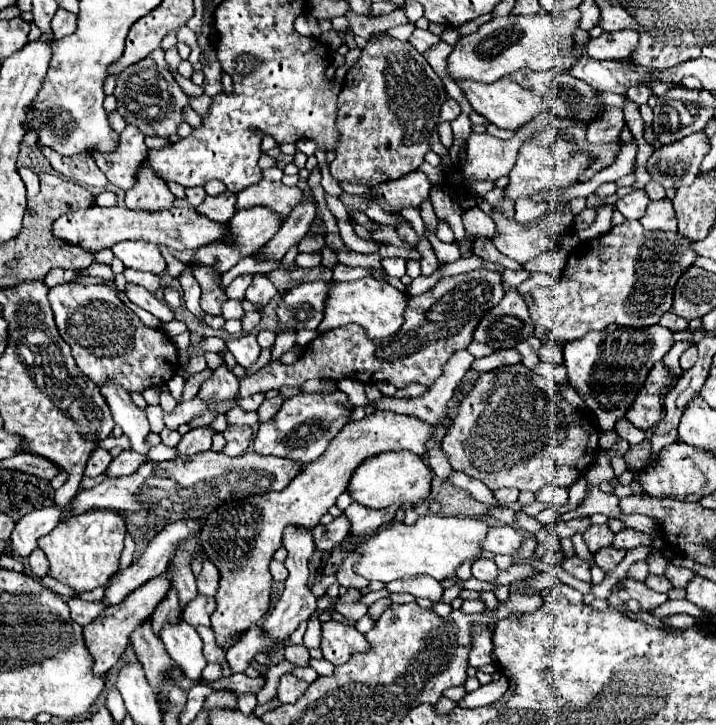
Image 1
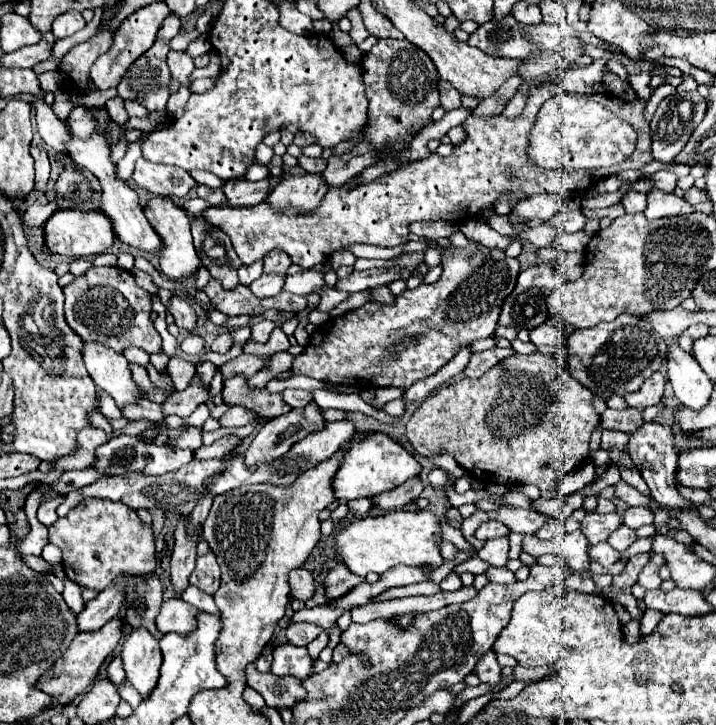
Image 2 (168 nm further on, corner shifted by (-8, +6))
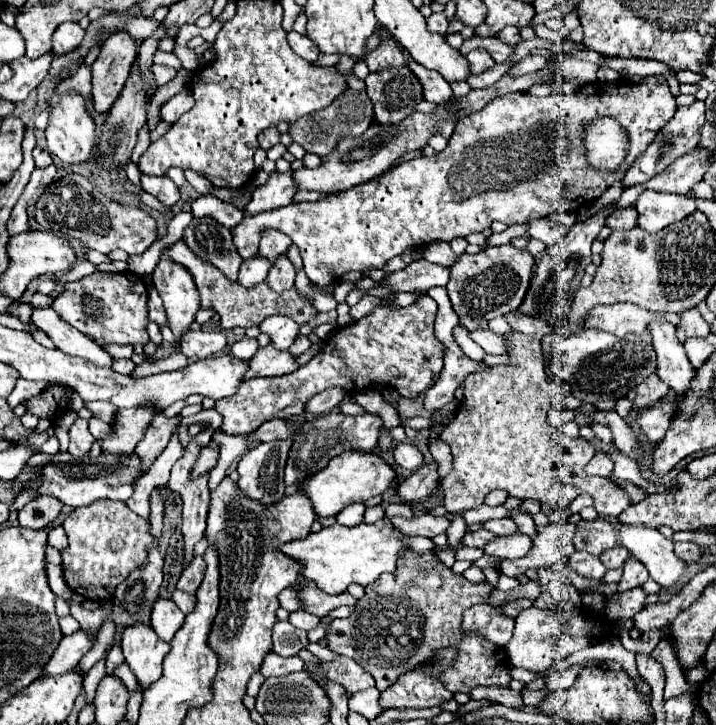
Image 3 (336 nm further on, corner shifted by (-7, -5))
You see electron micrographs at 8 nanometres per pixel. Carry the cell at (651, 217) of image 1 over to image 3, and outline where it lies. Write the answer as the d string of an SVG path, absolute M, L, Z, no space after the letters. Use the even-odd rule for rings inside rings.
M642 191L634 203L638 211L638 227L648 233L656 233L684 217L688 217L696 207L686 195L674 195L664 191Z

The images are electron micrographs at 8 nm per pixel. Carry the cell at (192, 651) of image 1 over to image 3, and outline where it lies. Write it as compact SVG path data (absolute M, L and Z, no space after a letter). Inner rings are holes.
M158 597L150 615L150 625L154 627L154 631L164 641L172 641L172 637L182 627L182 623L184 623L184 613L178 607L174 607L172 599Z

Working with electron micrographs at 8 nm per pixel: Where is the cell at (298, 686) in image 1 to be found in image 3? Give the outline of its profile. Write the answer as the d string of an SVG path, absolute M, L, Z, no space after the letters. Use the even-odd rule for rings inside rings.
M268 653L260 667L260 673L264 677L280 677L280 675L288 675L302 669L304 669L304 661L300 657L280 657L280 655Z

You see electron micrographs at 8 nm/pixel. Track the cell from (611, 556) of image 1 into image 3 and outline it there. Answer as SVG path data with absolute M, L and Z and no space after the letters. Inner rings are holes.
M574 551L570 555L568 565L584 579L602 579L606 573L606 567L602 565L602 561L594 555L586 555L586 551Z

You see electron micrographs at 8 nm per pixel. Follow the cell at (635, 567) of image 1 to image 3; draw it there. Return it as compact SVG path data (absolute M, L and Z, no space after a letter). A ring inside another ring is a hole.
M630 557L624 563L624 573L622 573L622 579L618 583L618 591L622 593L622 591L628 591L632 587L640 587L646 579L648 579L646 567L642 567L642 563L638 563L638 559Z

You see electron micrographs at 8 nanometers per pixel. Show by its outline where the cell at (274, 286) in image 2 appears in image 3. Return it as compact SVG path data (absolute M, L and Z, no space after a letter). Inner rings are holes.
M280 255L278 263L274 263L274 267L268 273L268 285L274 291L282 293L282 291L294 287L294 275L296 275L296 271L294 271L294 265L290 263L290 259L286 255Z

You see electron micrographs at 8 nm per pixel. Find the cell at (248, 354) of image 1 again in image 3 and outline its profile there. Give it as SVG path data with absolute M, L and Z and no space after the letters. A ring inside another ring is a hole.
M274 315L274 317L268 317L266 321L262 321L260 331L270 335L272 345L276 349L288 349L294 343L294 339L298 337L300 325L286 315Z

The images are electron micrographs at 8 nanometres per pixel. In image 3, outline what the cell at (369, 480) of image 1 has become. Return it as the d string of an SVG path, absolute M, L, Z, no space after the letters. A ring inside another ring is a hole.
M344 451L336 455L322 471L304 479L298 489L310 499L318 517L336 517L350 503L364 503L374 495L382 495L394 479L394 469L374 453L362 451Z

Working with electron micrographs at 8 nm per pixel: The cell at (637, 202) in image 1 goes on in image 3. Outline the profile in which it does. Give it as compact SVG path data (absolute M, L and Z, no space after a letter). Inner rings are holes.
M624 207L624 209L616 209L606 217L606 227L610 227L612 231L626 231L636 227L636 219L638 213L634 207Z

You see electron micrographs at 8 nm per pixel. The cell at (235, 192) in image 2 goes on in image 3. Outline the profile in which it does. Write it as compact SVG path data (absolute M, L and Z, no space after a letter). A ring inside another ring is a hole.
M274 171L270 175L268 183L254 191L252 201L246 205L244 211L250 213L250 215L256 215L256 213L262 213L262 211L272 211L272 209L290 205L296 191L298 189L296 189L292 171L286 171L286 173Z

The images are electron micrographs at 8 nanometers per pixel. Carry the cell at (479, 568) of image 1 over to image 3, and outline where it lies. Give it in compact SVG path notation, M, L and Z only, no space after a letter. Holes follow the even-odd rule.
M518 533L518 535L494 537L490 543L486 543L484 553L500 559L518 559L524 557L530 547L532 547L532 539L524 533Z

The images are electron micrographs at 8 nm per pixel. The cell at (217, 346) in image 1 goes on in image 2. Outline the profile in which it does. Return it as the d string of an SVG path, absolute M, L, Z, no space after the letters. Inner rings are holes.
M189 334L189 336L181 342L181 350L183 350L185 354L191 354L191 356L203 352L203 348L205 348L205 340L203 340L201 336L197 336L197 334Z

